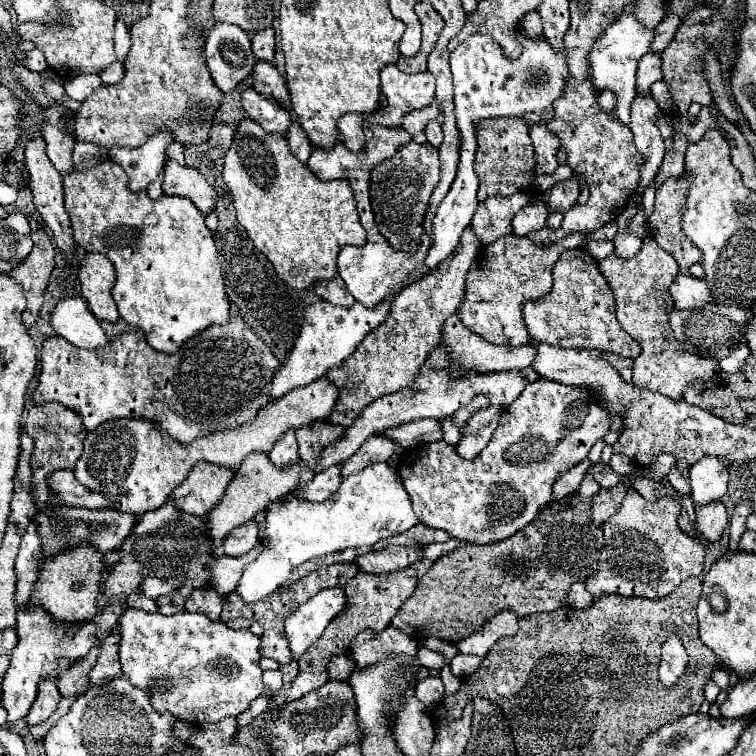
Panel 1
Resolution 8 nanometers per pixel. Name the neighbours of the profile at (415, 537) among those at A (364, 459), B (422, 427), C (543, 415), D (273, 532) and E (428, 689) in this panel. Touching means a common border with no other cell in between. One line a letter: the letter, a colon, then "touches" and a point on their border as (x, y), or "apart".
A: apart
B: apart
C: touches (437, 529)
D: touches (396, 534)
E: apart

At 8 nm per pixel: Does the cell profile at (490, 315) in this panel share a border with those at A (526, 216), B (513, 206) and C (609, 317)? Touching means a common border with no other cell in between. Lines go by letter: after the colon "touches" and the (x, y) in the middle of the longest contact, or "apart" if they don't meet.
A: touches (518, 235)
B: touches (497, 240)
C: touches (545, 294)

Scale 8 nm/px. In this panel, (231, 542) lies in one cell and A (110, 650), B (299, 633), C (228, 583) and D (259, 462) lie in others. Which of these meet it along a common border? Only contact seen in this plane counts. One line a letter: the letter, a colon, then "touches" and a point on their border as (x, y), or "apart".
A: apart
B: apart
C: touches (240, 555)
D: touches (232, 529)

